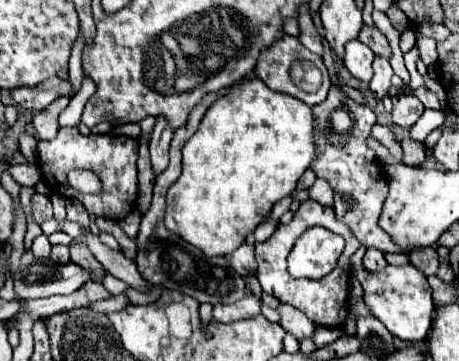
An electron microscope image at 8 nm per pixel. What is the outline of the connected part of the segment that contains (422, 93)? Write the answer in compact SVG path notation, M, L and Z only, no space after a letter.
M419 86L417 90L413 90L411 93L415 98L419 98L423 104L425 104L425 108L433 108L433 110L441 110L441 104L439 104L439 100L437 100L437 96L427 88L427 86Z

